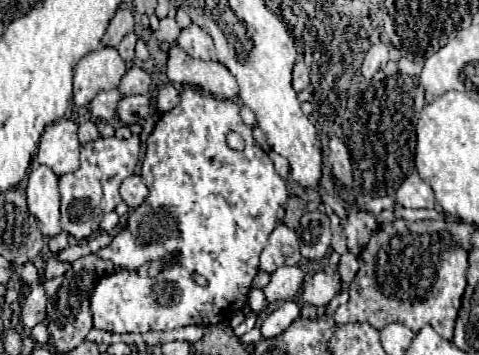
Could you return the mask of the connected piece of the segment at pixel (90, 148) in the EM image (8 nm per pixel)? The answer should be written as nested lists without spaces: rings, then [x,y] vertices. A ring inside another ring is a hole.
[[[132,135],[130,139],[100,137],[96,141],[80,145],[80,167],[74,173],[66,173],[58,181],[62,197],[62,229],[76,239],[88,239],[98,233],[100,219],[110,213],[122,199],[118,187],[122,179],[134,173],[140,157],[140,139]],[[78,201],[78,203],[76,203]]]

